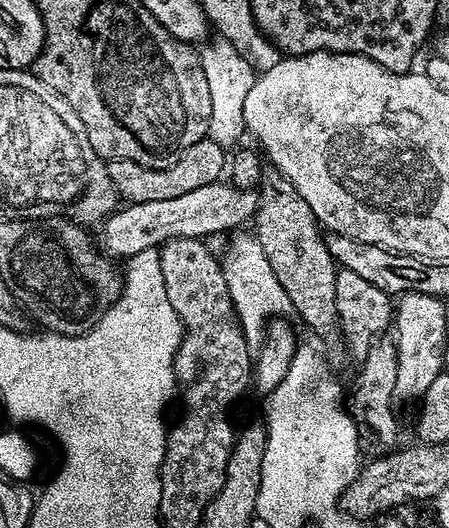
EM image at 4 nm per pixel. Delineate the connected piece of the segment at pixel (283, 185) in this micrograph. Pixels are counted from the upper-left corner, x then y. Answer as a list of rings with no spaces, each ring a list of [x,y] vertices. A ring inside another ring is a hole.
[[[275,167],[265,168],[258,186],[259,205],[254,216],[254,236],[262,243],[270,267],[286,291],[288,304],[325,341],[332,345],[342,337],[338,299],[336,298],[336,275],[338,266],[330,255],[322,226],[317,221],[310,203],[289,183]]]

